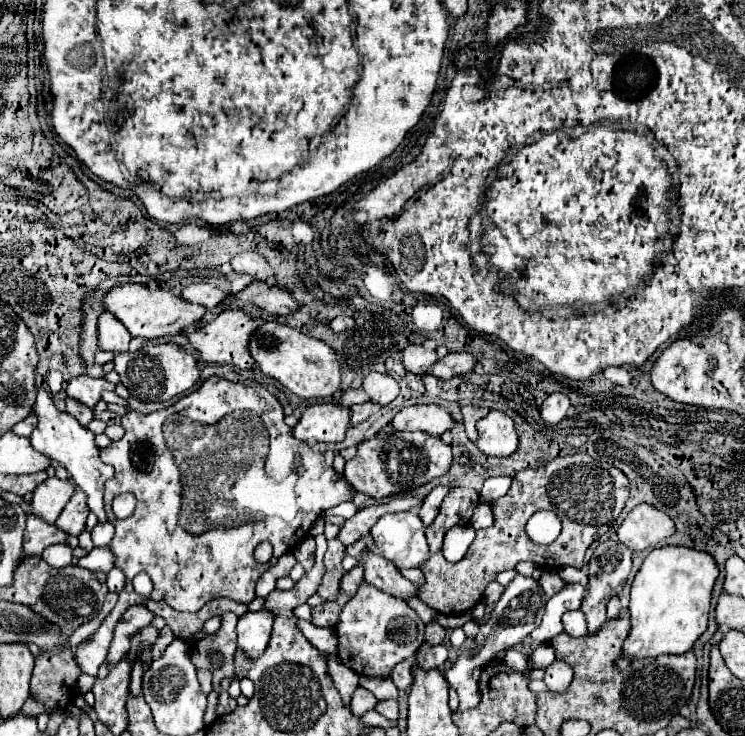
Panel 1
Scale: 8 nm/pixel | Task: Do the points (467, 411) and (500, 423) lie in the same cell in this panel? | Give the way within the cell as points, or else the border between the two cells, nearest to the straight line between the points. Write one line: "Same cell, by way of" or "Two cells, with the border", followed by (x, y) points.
Two cells, with the border (475, 442), (478, 439), (477, 423), (482, 418), (484, 418), (484, 416), (487, 416), (488, 412), (491, 412), (491, 410)

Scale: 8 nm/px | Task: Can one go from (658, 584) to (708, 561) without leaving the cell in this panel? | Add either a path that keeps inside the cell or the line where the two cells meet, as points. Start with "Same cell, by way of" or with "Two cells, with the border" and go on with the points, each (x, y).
Same cell, by way of (664, 590)

